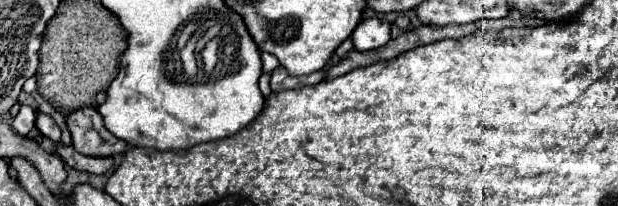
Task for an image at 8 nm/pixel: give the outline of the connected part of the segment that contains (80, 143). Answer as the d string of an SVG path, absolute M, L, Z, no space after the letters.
M81 108L67 116L73 136L73 148L85 156L117 156L127 144L115 138L103 124L103 116L95 108Z

